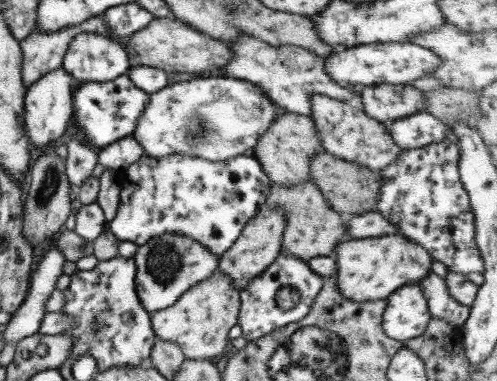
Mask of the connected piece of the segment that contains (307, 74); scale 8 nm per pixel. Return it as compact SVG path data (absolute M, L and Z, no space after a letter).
M237 35L237 39L229 44L233 57L225 65L225 77L246 80L263 91L275 106L282 112L308 116L311 112L309 95L325 95L329 98L348 101L356 88L341 88L331 80L325 72L324 59L306 48L293 46L272 47L266 42L249 35Z

